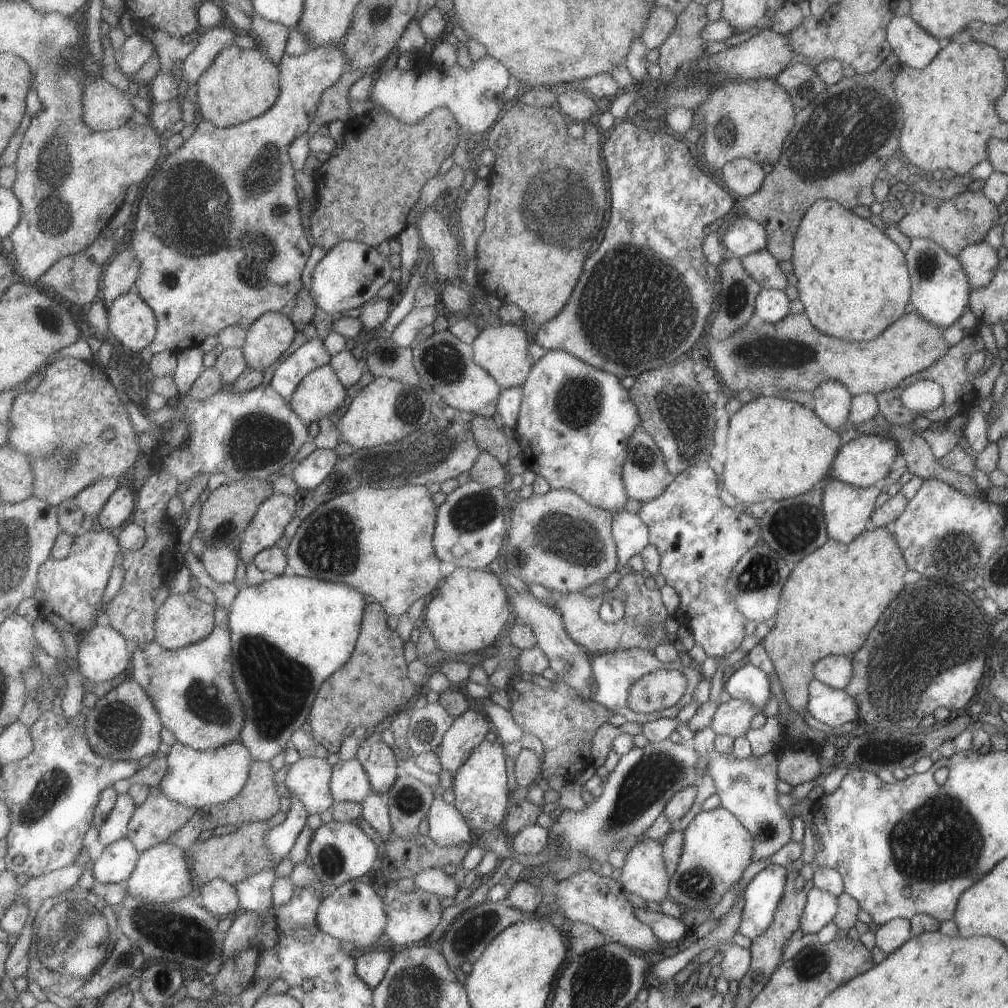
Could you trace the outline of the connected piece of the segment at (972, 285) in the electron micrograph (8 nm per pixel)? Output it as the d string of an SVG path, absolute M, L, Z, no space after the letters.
M984 241L965 246L956 258L967 276L970 290L989 284L998 266L996 250Z

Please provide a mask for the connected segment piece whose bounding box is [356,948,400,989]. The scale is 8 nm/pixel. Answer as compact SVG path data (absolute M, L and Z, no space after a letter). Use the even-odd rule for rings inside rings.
M393 949L381 952L369 952L363 954L356 960L356 972L359 974L359 977L362 980L365 980L365 983L371 988L375 989L381 982L383 982L383 978L385 978L385 974L387 974L387 970L389 970L389 966L391 966L394 955L396 951L400 951L400 949Z

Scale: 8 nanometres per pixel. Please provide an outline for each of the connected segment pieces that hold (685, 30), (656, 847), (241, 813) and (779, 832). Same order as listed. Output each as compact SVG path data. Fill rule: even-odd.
M690 1L687 7L675 18L675 26L667 39L657 47L658 65L661 69L659 81L669 84L676 67L683 62L693 62L706 52L699 32L709 23L706 10L701 4Z
M645 837L627 851L619 881L626 893L635 894L645 902L661 903L668 899L668 881L660 840Z
M253 761L251 776L241 794L229 802L219 805L208 805L197 809L197 814L193 816L193 819L184 828L175 832L167 842L183 848L187 853L194 847L199 834L205 830L213 831L215 828L221 826L237 826L237 824L241 826L253 822L268 821L269 818L273 818L279 810L283 810L281 797L284 792L279 785L275 784L275 773L276 770L271 766L271 762Z
M708 725L706 728L694 732L690 741L697 756L705 760L706 769L716 794L719 796L720 806L731 812L737 821L749 832L753 840L751 861L758 862L768 859L791 838L791 821L786 819L785 812L777 804L777 790L775 788L777 777L777 760L783 750L771 750L759 758L749 757L738 759L731 754L723 755L713 747L715 734Z

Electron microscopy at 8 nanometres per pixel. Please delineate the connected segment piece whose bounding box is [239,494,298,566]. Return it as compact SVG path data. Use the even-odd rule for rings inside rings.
M273 494L261 504L249 529L241 537L242 566L253 564L262 551L277 545L286 535L285 528L297 516L297 506L294 496L285 494Z

